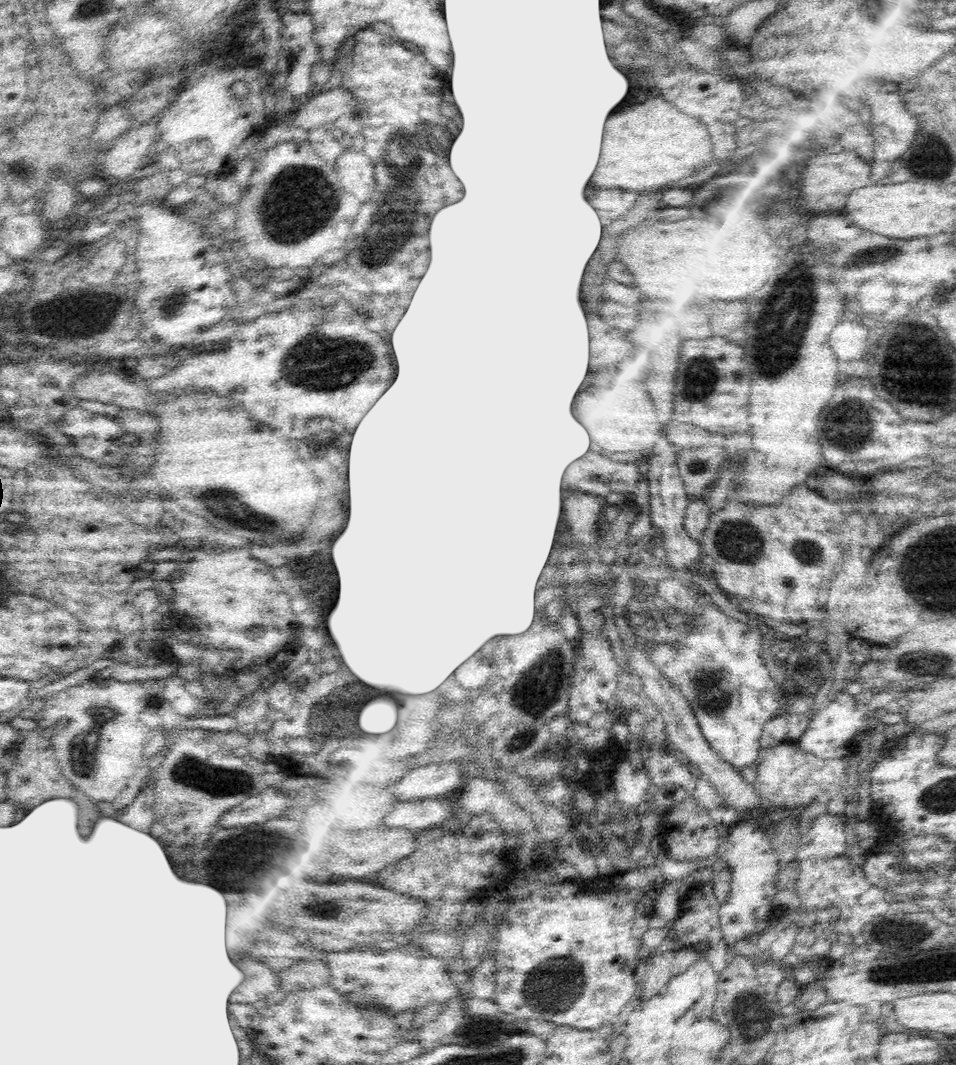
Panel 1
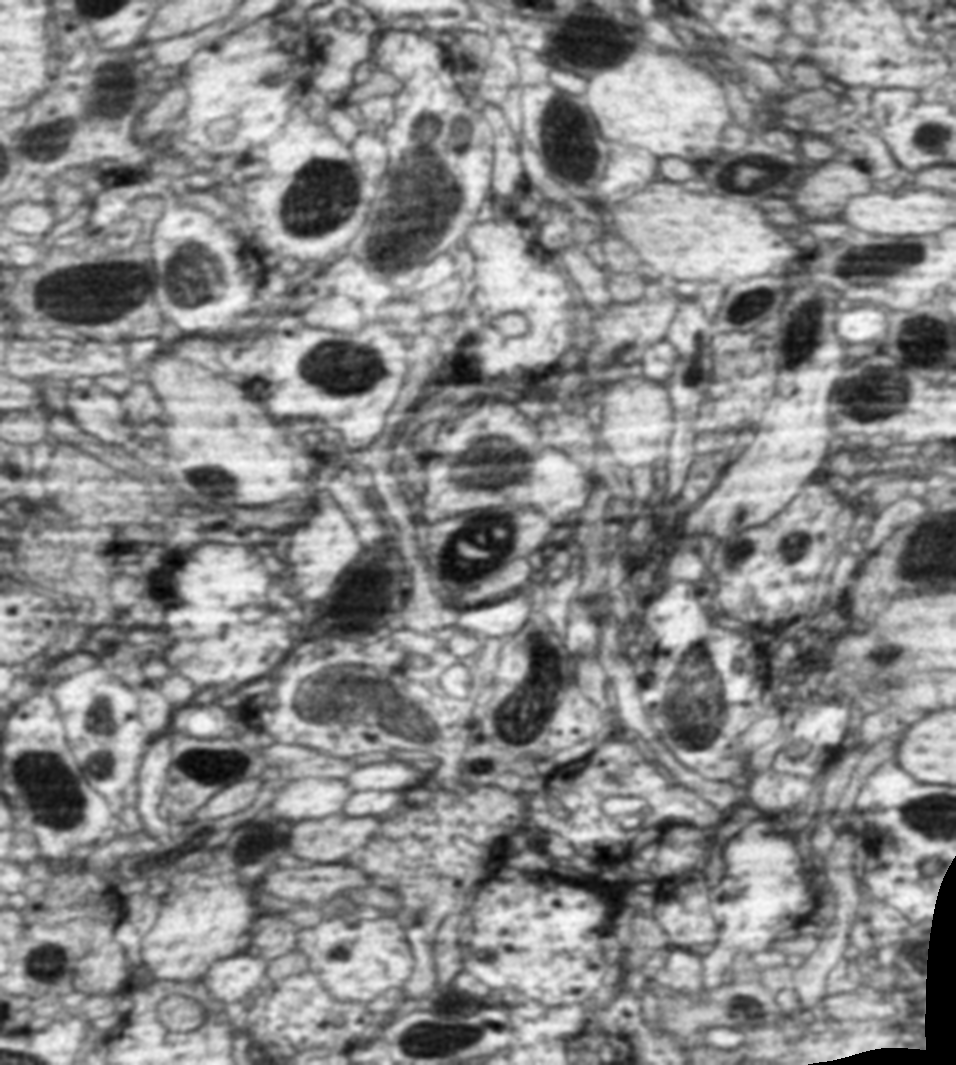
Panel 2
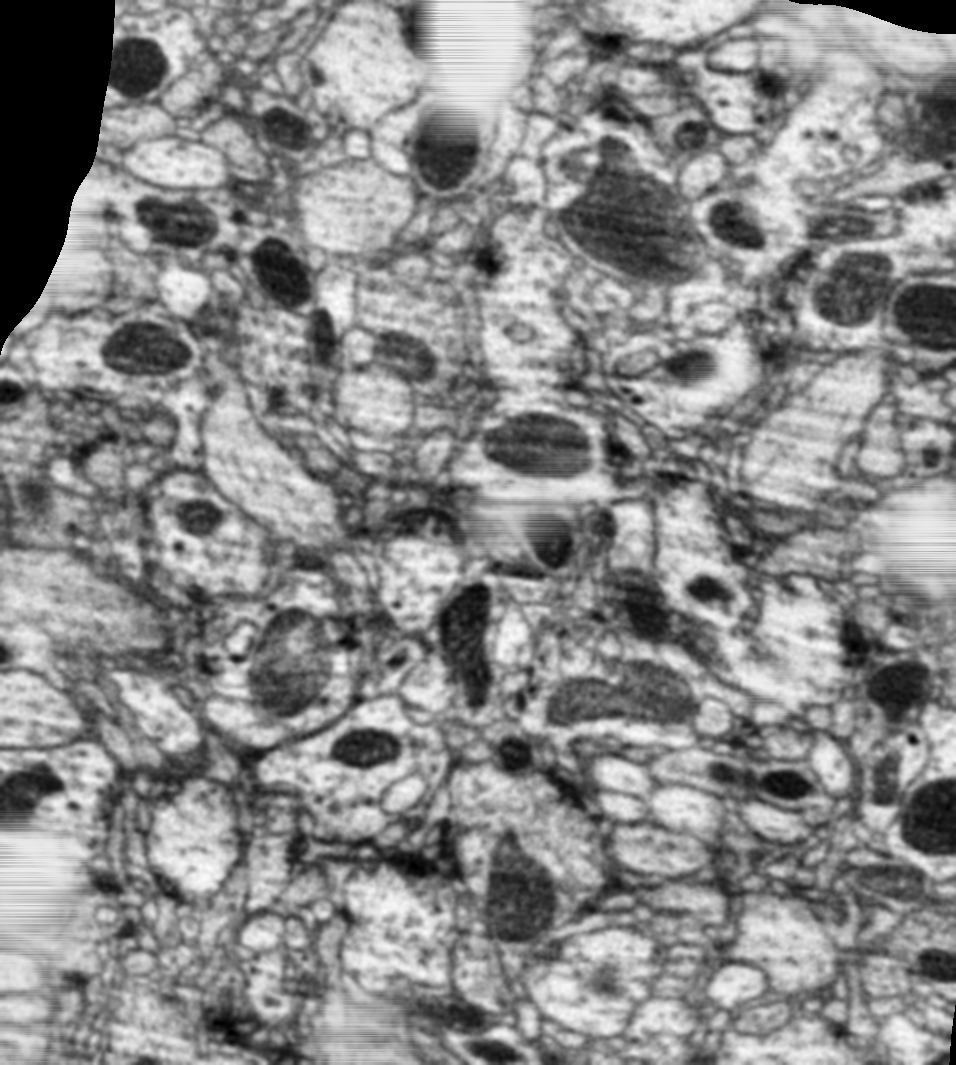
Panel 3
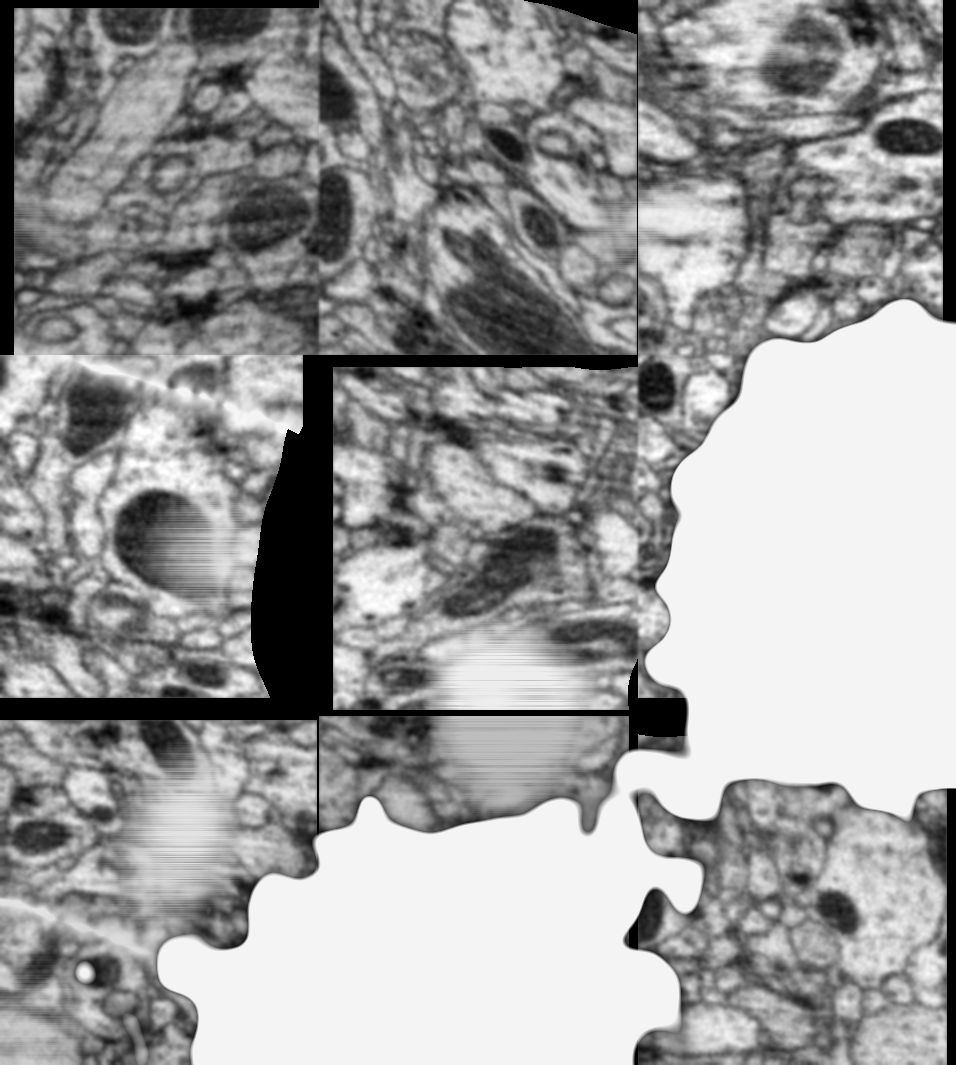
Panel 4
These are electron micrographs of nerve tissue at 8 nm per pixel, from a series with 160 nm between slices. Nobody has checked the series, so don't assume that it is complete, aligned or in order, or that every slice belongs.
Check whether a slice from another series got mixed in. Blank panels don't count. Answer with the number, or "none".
none

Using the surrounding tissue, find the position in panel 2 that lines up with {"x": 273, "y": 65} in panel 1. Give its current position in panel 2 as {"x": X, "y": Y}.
{"x": 304, "y": 55}

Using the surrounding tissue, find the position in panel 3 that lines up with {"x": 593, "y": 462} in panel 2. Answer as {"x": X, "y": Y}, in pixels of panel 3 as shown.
{"x": 429, "y": 448}

